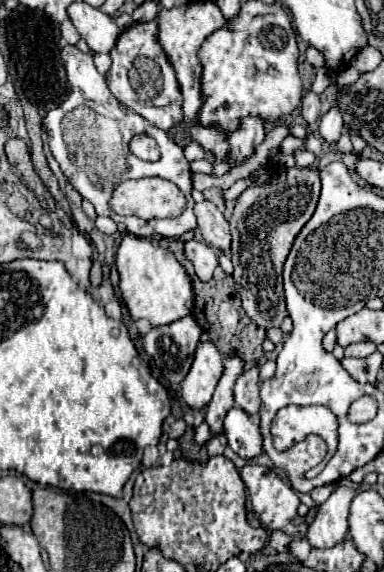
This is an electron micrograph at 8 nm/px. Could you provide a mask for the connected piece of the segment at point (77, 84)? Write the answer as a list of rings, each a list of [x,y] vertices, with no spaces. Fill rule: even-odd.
[[[66,45],[62,49],[62,61],[64,61],[64,67],[68,73],[68,83],[72,85],[72,93],[60,107],[46,113],[44,123],[46,123],[46,131],[48,131],[50,151],[52,151],[54,159],[58,161],[66,179],[72,183],[72,187],[96,207],[98,215],[106,215],[106,217],[114,219],[116,223],[124,223],[126,231],[136,237],[162,235],[162,237],[176,239],[188,231],[194,231],[196,217],[192,213],[194,199],[190,195],[190,191],[192,191],[190,175],[192,173],[190,173],[190,165],[184,157],[182,147],[178,147],[168,137],[166,131],[148,123],[138,113],[132,113],[130,109],[126,109],[110,93],[106,77],[98,73],[92,55],[82,53],[78,47]],[[138,133],[146,133],[158,141],[158,147],[162,153],[158,163],[146,163],[128,151],[130,137],[138,135]],[[142,177],[162,177],[162,179],[176,183],[180,187],[180,191],[184,191],[186,201],[188,201],[184,213],[174,219],[148,219],[148,221],[144,221],[140,217],[118,217],[116,213],[112,213],[108,207],[108,199],[110,199],[114,187],[122,181],[142,179]]]

